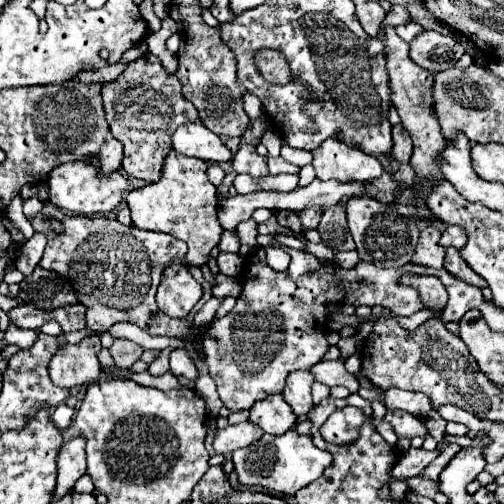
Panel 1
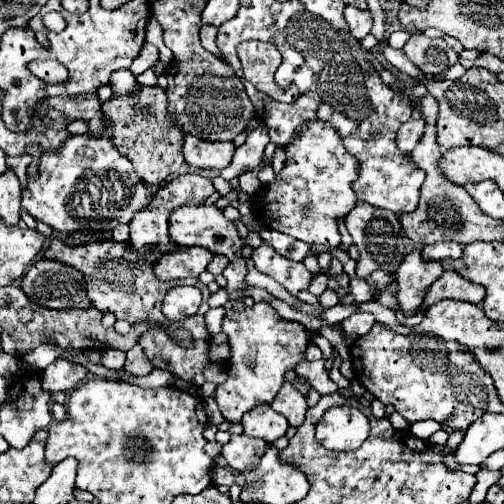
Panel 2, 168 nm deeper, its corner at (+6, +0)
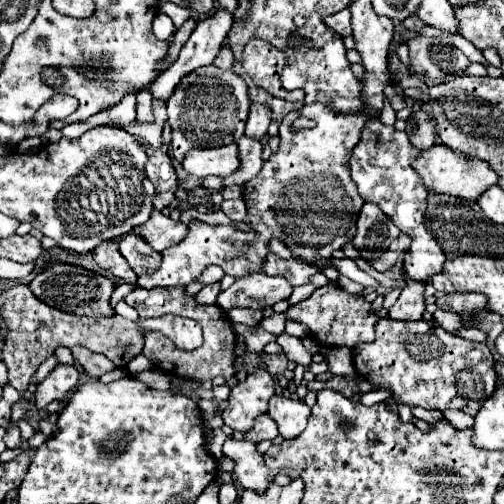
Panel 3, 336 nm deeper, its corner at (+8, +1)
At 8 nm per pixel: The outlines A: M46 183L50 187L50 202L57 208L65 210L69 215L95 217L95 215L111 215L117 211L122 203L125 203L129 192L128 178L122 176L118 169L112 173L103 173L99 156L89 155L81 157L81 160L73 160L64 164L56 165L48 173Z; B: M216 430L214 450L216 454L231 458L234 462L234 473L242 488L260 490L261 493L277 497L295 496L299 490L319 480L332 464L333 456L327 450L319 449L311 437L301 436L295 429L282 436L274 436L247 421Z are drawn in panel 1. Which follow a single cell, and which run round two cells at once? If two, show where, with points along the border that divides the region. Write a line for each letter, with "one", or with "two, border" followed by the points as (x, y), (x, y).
A: one
B: two, border (265, 434), (249, 446), (235, 450), (230, 457)

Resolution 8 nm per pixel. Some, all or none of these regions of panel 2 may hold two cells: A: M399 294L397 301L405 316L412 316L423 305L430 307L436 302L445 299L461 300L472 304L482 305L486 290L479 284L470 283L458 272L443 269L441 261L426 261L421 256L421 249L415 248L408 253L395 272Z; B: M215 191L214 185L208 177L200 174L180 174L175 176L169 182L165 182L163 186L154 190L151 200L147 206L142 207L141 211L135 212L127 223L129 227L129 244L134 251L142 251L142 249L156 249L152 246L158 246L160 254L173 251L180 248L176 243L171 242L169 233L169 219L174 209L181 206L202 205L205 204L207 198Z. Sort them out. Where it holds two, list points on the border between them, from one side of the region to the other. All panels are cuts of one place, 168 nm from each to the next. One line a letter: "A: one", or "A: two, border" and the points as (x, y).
A: two, border (443, 269), (442, 273), (424, 293), (422, 297), (423, 304)
B: one

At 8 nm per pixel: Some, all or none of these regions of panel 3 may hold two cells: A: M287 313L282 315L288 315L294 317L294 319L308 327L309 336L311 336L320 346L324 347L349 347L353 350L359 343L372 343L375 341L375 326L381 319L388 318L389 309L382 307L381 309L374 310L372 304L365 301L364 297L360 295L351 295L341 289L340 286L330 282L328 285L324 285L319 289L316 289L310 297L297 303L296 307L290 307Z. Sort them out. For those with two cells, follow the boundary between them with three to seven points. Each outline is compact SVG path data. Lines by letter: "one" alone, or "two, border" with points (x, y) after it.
A: one

